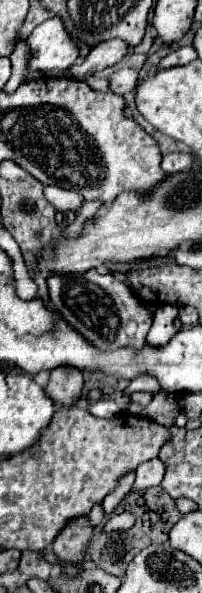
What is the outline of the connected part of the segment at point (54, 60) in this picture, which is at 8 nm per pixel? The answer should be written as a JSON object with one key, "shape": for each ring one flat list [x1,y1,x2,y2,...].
{"shape":[[53,16,39,24,29,36,31,62,29,68,33,72,51,74,55,70,65,70,73,66,79,58,79,46,65,30,65,24,59,16]]}

